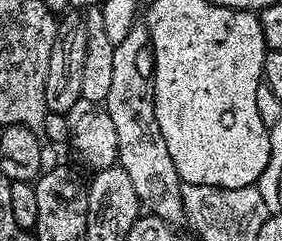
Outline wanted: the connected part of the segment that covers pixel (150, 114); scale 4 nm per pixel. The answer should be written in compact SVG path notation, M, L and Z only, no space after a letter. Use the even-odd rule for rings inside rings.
M142 23L131 24L127 29L130 30L126 38L114 46L112 87L104 102L104 110L116 127L119 144L117 164L128 171L143 210L165 221L178 223L186 215L182 202L184 183L176 171L176 163L172 163L168 143L164 143L164 135L160 132L160 123L156 123L154 49L150 46L150 30Z

